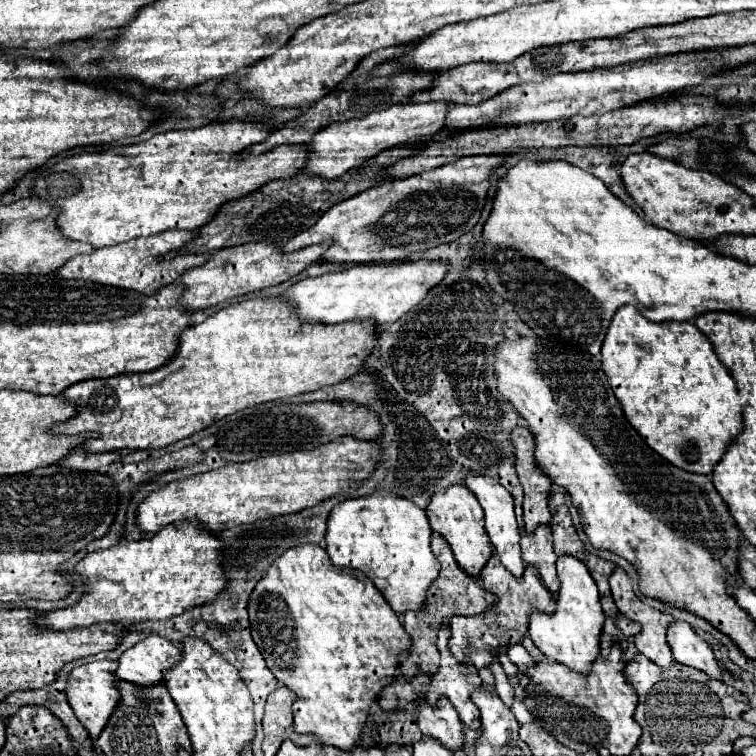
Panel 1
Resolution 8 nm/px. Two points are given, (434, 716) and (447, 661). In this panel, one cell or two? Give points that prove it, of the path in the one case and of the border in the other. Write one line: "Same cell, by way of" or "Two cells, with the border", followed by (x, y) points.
Two cells, with the border (424, 702), (427, 702), (428, 706), (437, 707), (439, 699), (446, 698), (457, 710), (465, 728)

